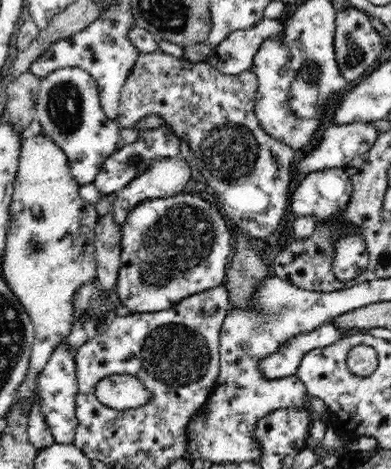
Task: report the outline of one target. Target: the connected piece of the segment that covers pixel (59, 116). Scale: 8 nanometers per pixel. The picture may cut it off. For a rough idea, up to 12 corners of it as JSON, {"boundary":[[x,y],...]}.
{"boundary":[[79,66],[40,78],[42,135],[94,183],[121,147],[95,78]]}

